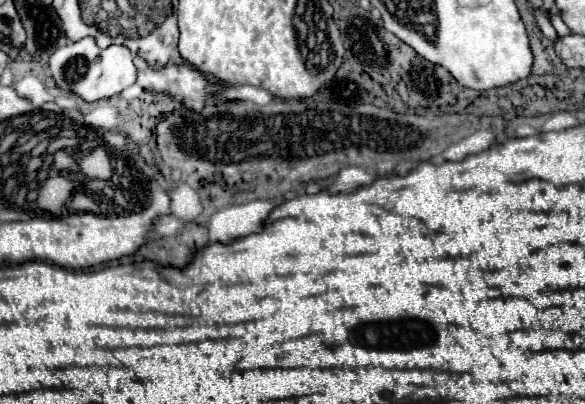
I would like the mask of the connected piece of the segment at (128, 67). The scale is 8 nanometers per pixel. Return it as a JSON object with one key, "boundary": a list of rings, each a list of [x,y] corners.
{"boundary":[[[82,38],[78,42],[70,42],[58,48],[50,56],[50,72],[58,84],[58,88],[78,94],[84,102],[96,102],[100,98],[112,98],[120,94],[124,88],[136,82],[136,66],[132,62],[132,54],[124,46],[98,48],[92,38]]]}

